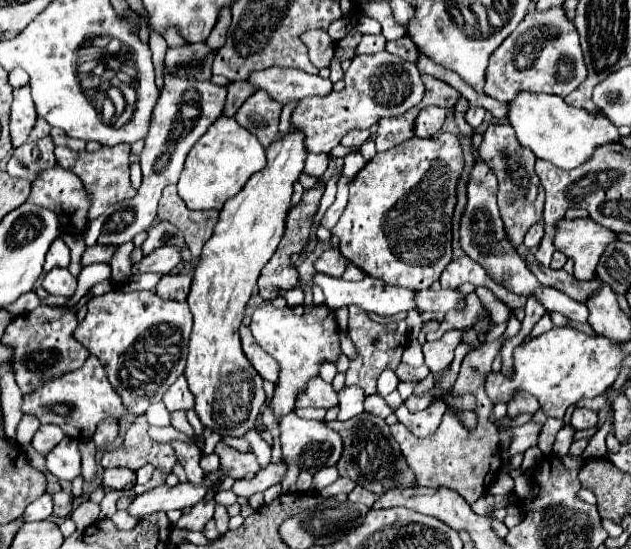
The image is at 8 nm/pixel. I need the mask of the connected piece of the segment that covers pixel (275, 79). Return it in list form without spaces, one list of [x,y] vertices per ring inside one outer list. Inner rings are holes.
[[[267,68],[265,72],[251,74],[249,82],[261,90],[267,90],[269,96],[281,104],[307,96],[327,96],[333,92],[331,80],[301,72],[297,68]]]

